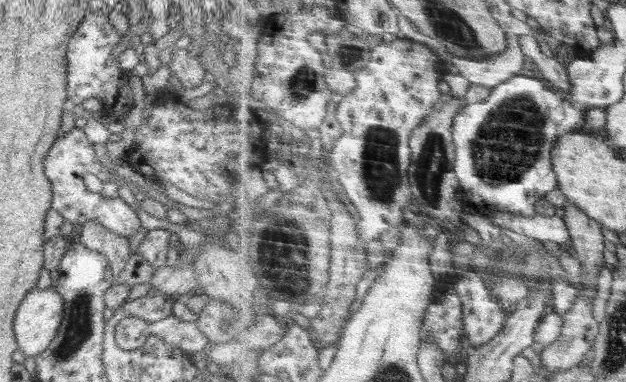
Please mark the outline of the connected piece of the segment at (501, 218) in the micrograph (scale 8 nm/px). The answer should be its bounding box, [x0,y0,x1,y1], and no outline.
[492,212,575,248]

